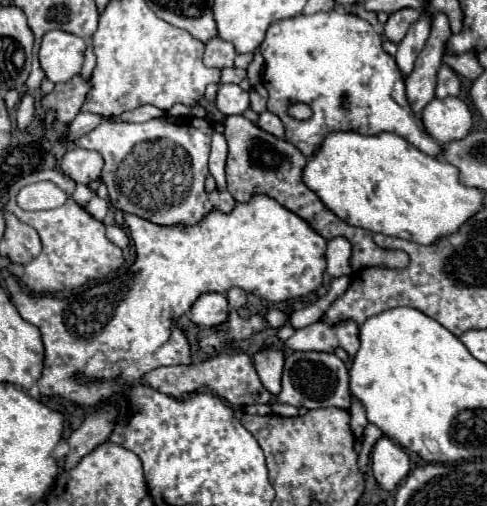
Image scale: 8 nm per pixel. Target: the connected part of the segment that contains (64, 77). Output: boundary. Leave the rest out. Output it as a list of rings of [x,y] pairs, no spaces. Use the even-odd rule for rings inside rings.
[[[67,31],[45,33],[39,47],[39,61],[49,81],[65,83],[81,71],[85,41]]]

